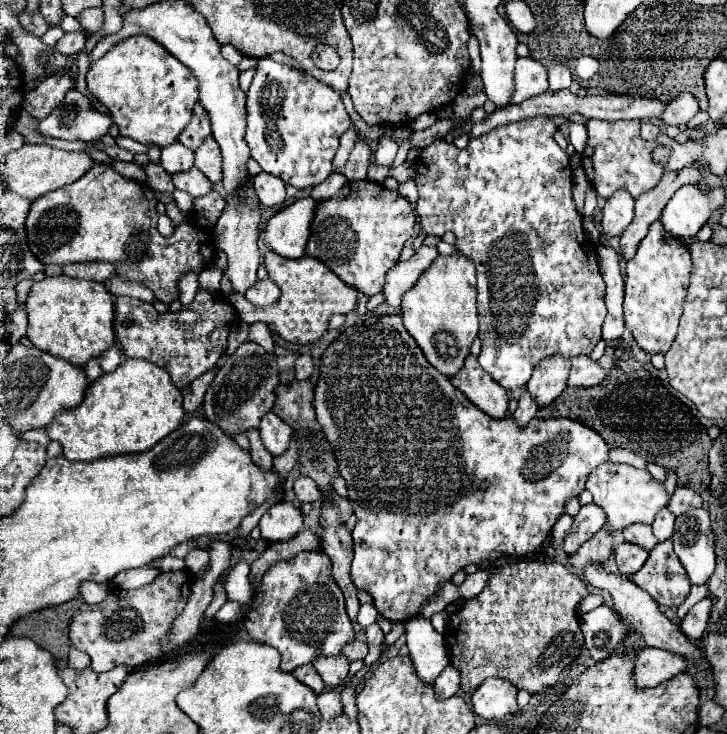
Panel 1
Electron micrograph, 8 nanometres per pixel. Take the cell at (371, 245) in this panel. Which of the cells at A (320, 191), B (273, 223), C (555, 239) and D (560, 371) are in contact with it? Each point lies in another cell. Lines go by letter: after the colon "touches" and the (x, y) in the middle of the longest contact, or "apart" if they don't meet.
A: touches (333, 195)
B: touches (310, 227)
C: touches (415, 212)
D: apart

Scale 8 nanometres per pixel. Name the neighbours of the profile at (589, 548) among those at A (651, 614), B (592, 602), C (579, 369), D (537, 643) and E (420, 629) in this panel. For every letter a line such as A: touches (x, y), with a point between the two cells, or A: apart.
A: touches (588, 562)
B: apart
C: apart
D: touches (573, 570)
E: apart

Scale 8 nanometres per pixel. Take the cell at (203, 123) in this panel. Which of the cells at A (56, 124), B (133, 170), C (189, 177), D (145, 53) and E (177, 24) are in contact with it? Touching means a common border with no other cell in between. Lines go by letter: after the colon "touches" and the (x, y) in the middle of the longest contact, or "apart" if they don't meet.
A: apart
B: apart
C: apart
D: touches (189, 121)
E: touches (208, 116)

